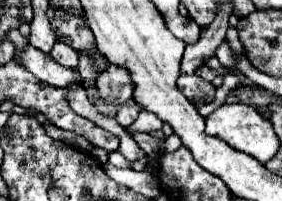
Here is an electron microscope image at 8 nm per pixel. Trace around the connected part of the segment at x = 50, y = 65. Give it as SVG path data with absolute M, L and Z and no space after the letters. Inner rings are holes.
M27 45L25 51L21 53L25 67L43 83L53 85L53 87L69 87L71 83L77 81L77 71L71 67L63 67L57 61L51 59L51 55Z

